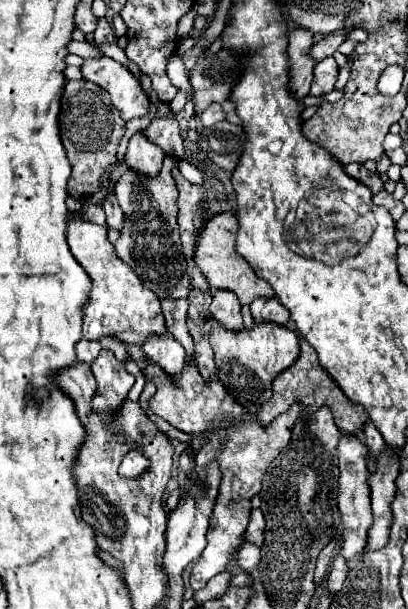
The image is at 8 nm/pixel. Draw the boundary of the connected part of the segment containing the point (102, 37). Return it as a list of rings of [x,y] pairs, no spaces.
[[[99,18],[97,30],[93,32],[93,40],[95,40],[95,42],[113,42],[113,40],[117,40],[115,34],[113,34],[111,24],[107,22],[107,18]]]

